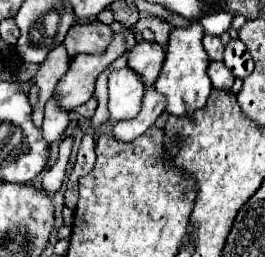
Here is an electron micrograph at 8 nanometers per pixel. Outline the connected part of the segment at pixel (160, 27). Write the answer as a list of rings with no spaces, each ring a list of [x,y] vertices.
[[[153,17],[153,19],[139,19],[132,29],[135,32],[142,32],[144,29],[150,29],[155,33],[155,41],[157,41],[159,45],[165,47],[165,45],[169,43],[169,35],[171,35],[171,31],[173,31],[175,27],[173,27],[171,23],[165,23],[161,17]]]

